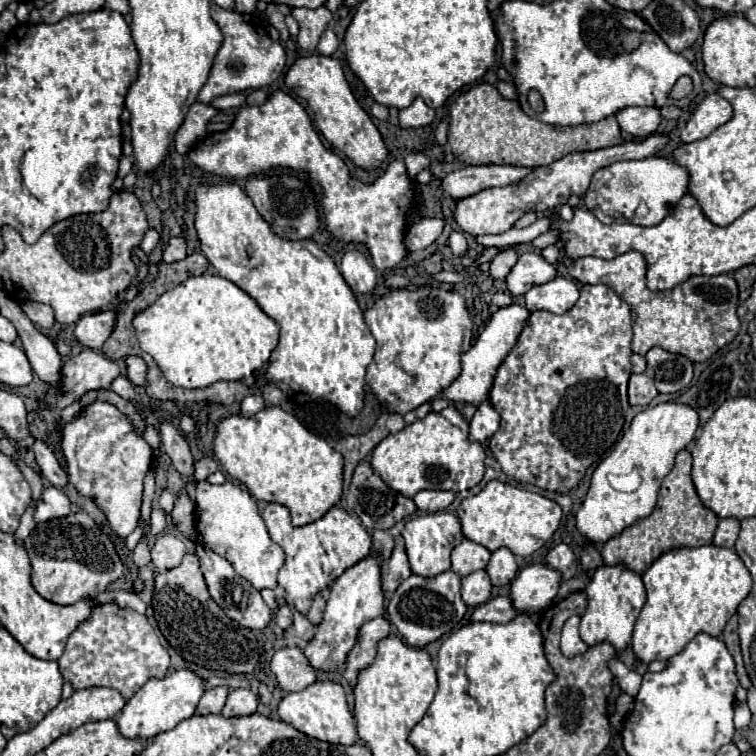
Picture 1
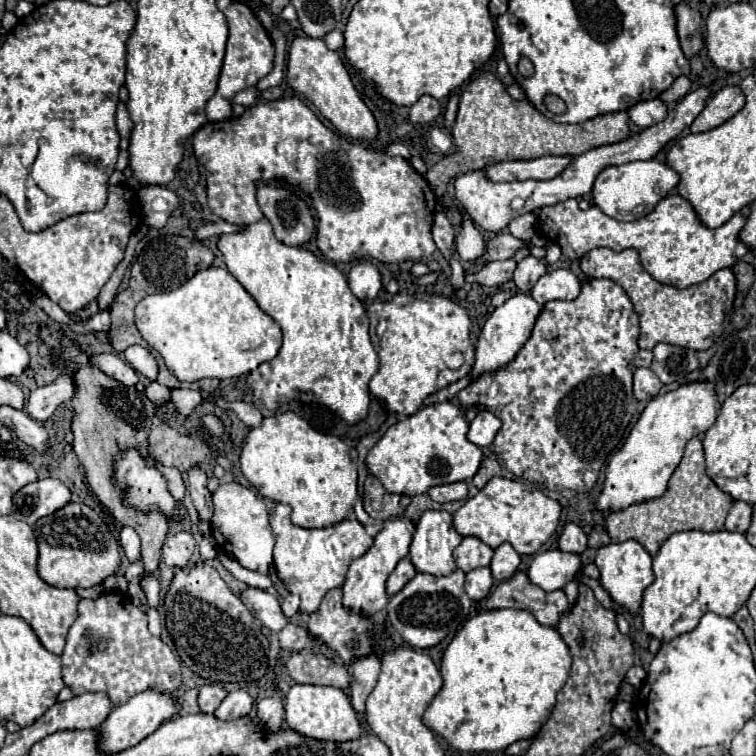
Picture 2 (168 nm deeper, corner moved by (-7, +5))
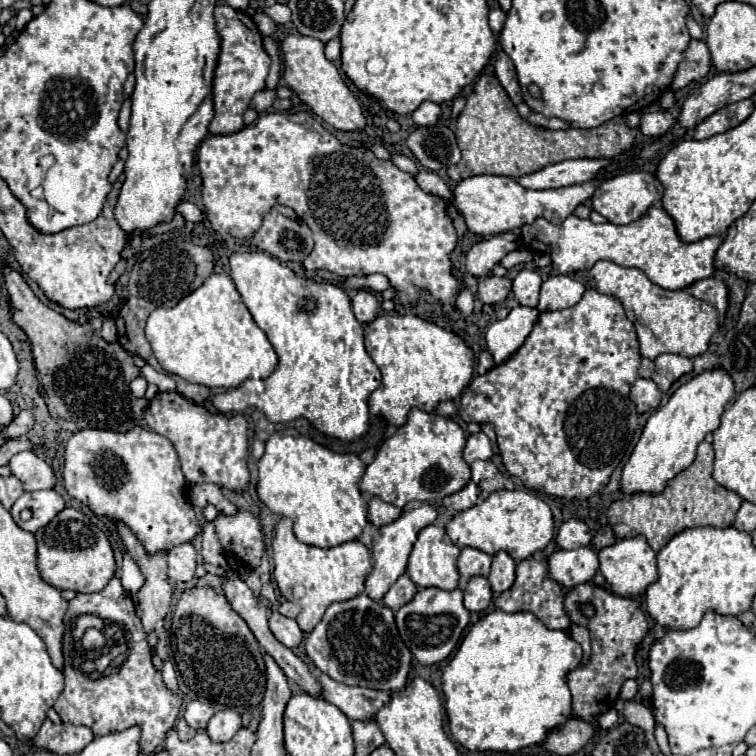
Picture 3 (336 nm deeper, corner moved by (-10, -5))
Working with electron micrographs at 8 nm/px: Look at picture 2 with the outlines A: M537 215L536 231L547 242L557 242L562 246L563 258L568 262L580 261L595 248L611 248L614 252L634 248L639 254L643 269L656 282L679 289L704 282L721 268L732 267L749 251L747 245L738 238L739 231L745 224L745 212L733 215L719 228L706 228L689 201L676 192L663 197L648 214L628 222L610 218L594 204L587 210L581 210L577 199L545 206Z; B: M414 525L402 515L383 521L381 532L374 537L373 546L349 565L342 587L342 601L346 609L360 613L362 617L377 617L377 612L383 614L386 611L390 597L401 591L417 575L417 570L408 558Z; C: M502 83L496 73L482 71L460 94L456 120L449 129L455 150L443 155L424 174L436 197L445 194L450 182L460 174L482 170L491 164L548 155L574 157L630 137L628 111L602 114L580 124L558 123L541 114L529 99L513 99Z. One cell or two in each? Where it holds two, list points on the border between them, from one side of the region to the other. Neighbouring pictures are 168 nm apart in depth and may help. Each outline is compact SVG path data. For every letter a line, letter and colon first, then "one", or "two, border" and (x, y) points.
A: one
B: two, border (407, 557), (403, 557), (386, 577), (385, 591), (390, 596)
C: one

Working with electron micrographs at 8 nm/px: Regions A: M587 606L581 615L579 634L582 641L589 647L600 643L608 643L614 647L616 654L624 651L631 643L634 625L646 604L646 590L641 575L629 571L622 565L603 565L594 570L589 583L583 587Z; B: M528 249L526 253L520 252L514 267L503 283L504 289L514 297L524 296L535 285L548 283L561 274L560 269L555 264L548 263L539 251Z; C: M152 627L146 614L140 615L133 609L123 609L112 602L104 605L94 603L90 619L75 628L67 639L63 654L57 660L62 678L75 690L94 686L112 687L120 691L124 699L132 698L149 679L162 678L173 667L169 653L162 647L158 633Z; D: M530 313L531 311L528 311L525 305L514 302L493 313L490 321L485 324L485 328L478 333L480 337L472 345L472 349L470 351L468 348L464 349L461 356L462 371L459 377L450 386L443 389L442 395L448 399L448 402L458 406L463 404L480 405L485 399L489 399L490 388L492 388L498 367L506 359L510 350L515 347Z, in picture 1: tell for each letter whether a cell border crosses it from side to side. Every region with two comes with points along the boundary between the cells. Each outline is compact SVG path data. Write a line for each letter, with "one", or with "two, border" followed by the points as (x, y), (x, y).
A: one
B: one
C: one
D: one

